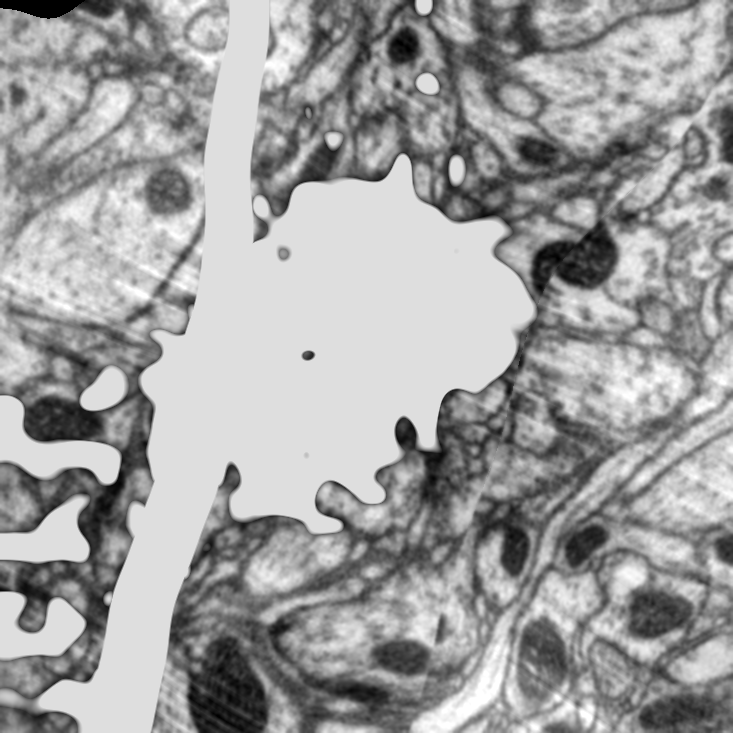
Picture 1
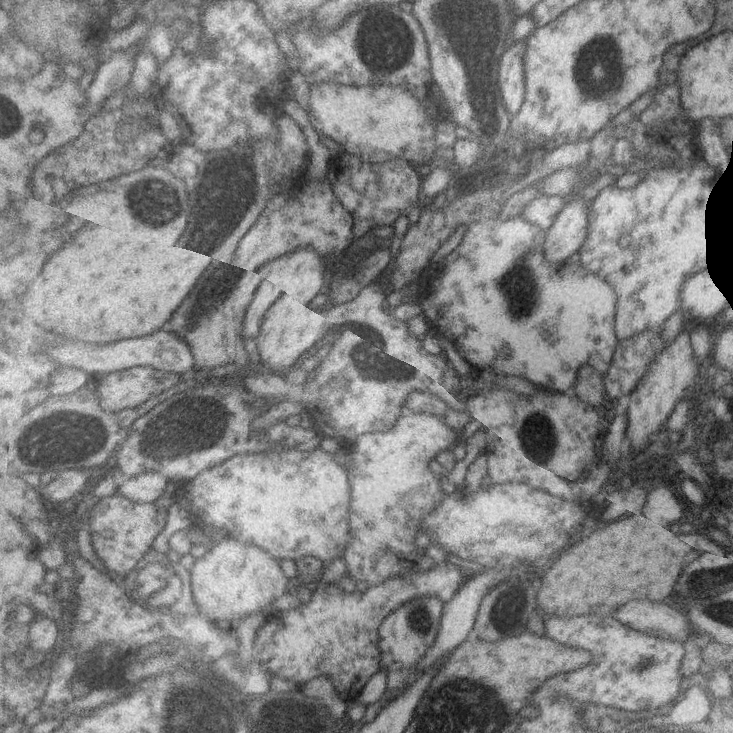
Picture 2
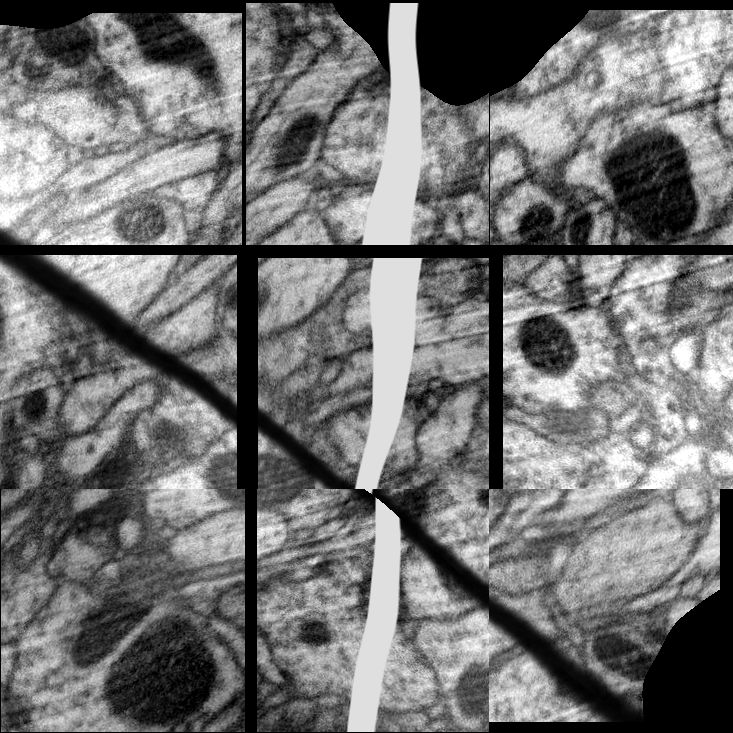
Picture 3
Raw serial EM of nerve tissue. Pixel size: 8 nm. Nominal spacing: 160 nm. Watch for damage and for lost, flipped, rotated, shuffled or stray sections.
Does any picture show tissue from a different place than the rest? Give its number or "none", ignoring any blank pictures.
none

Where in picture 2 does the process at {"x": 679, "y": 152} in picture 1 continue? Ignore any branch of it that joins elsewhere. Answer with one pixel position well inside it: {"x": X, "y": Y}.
{"x": 566, "y": 237}

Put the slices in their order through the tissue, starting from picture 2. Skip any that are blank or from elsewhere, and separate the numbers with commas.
2, 1, 3

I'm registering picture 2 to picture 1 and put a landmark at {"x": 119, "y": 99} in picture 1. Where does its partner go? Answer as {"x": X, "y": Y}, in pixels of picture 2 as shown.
{"x": 102, "y": 113}

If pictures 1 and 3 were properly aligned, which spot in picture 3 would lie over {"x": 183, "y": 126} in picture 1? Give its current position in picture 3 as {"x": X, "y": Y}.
{"x": 151, "y": 178}

